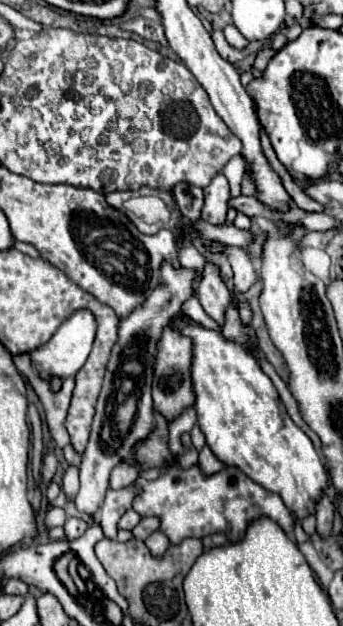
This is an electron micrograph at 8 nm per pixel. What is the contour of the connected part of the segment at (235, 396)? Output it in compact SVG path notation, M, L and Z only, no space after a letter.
M186 325L182 335L192 339L194 409L212 453L244 471L268 491L276 491L284 505L300 519L314 513L314 503L326 487L326 469L308 435L288 417L270 377L240 343L226 339L220 329Z

